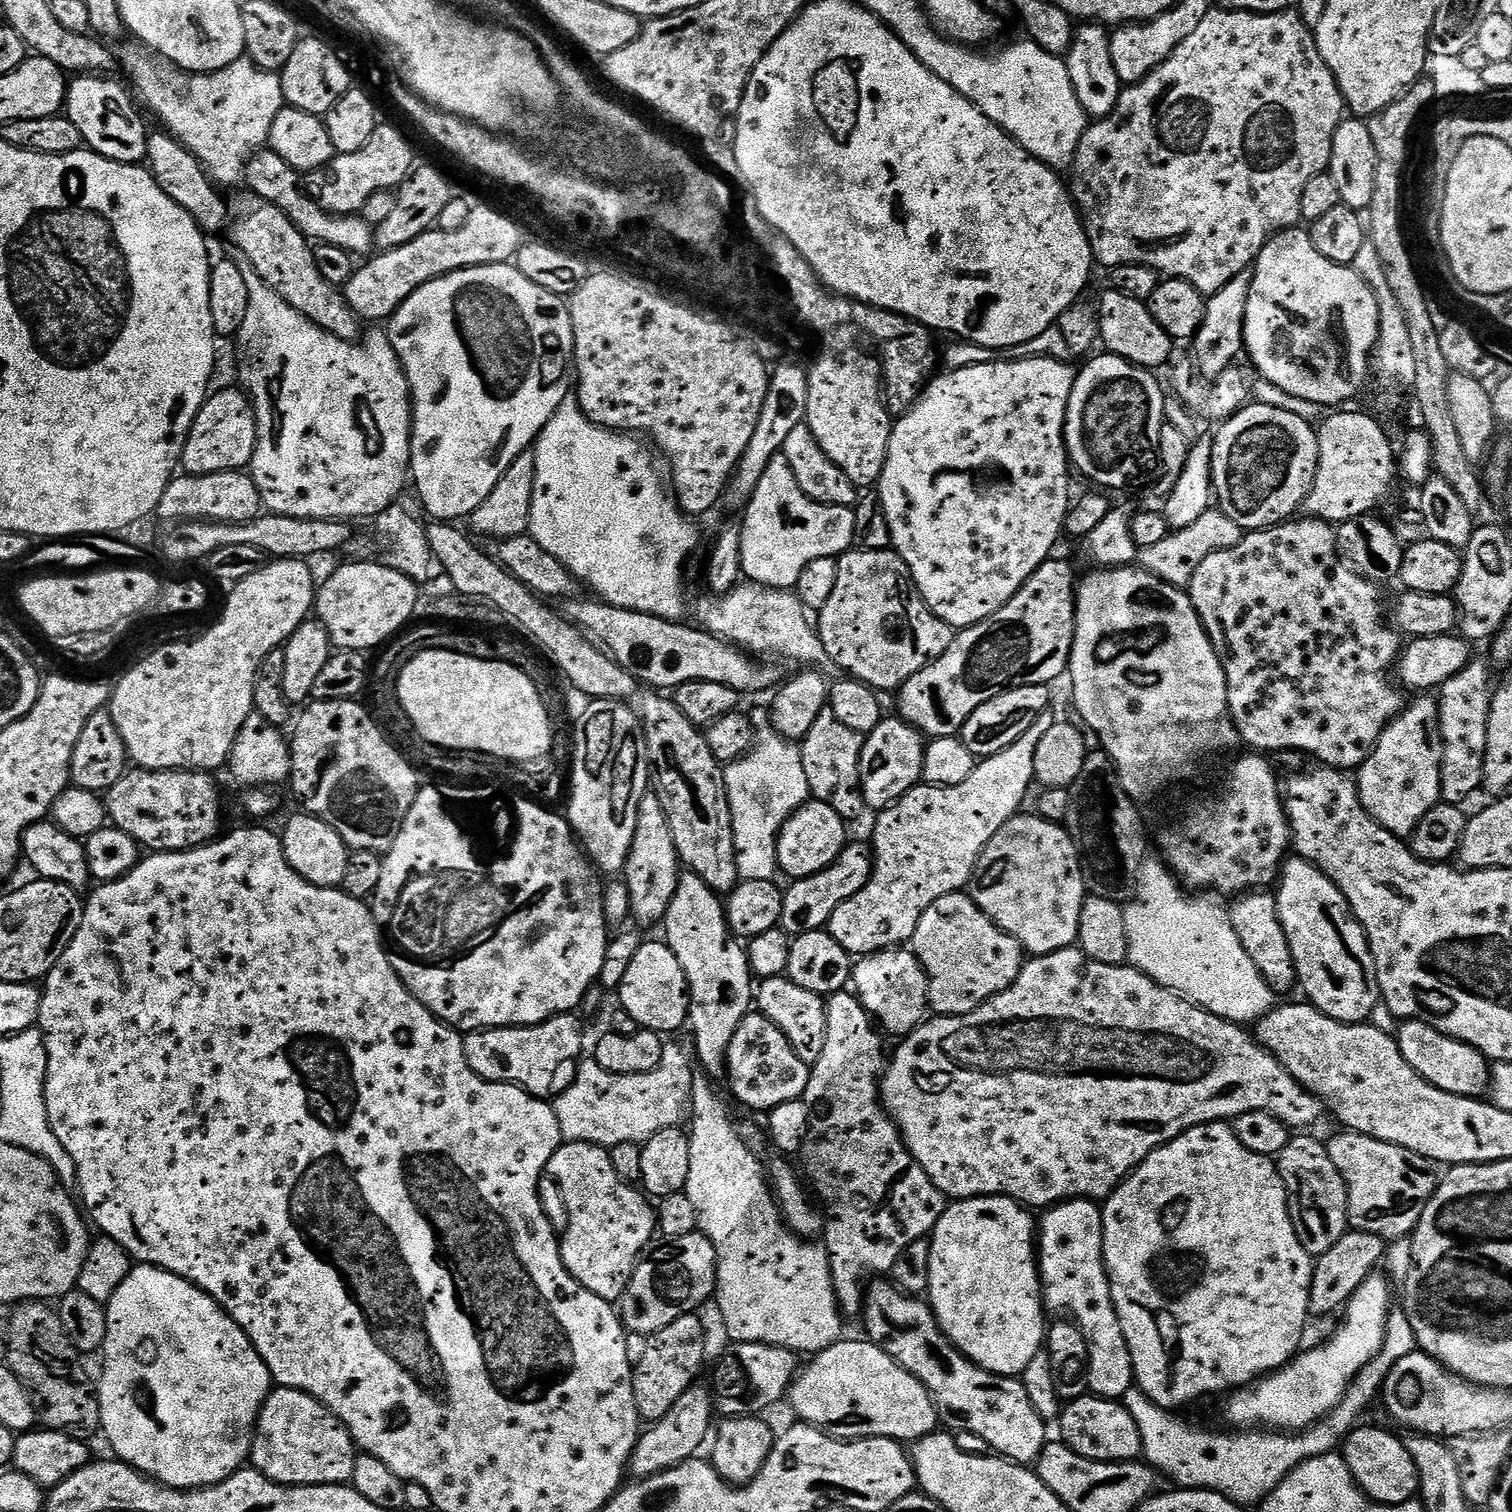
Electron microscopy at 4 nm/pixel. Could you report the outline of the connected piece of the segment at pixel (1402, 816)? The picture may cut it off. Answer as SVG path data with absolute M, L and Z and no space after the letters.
M1424 694L1421 700L1407 705L1396 719L1391 720L1384 733L1378 738L1375 748L1366 758L1366 762L1358 769L1355 777L1356 789L1360 791L1360 801L1365 810L1390 834L1401 838L1411 837L1412 831L1430 814L1435 804L1441 803L1440 787L1442 774L1440 763L1444 754L1444 743L1440 737L1440 706L1431 695Z

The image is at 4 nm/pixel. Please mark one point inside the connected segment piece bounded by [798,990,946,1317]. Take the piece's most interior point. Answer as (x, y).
(877, 1200)

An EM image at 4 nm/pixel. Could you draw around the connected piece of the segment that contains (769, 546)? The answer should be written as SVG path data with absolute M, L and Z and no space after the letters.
M782 454L772 457L757 489L743 509L743 577L751 583L780 591L795 589L798 578L817 558L837 558L853 547L854 511L852 508L819 504L798 486L790 462Z

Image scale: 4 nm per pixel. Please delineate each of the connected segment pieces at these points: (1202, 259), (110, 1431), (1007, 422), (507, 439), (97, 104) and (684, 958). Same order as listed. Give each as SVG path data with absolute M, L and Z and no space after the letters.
M1213 10L1198 22L1198 30L1186 38L1146 78L1123 89L1108 116L1092 120L1085 128L1078 142L1076 157L1070 169L1070 191L1072 201L1080 212L1084 229L1092 247L1097 265L1105 264L1109 270L1123 268L1125 264L1141 264L1154 268L1161 277L1190 282L1206 298L1214 295L1230 278L1249 271L1255 265L1256 257L1268 245L1277 232L1295 228L1301 223L1300 203L1302 190L1314 174L1328 171L1332 157L1332 139L1340 121L1345 119L1346 105L1334 74L1322 62L1313 29L1304 25L1299 11L1283 12L1238 12L1235 10Z
M137 1263L131 1274L114 1290L114 1298L110 1298L106 1305L108 1310L108 1325L106 1326L106 1342L102 1349L104 1356L104 1373L98 1380L98 1395L100 1398L100 1427L102 1436L108 1439L115 1455L125 1464L151 1476L159 1484L171 1488L205 1488L211 1484L222 1482L230 1478L240 1468L245 1467L252 1450L252 1434L256 1430L256 1420L260 1417L260 1407L266 1402L268 1393L274 1387L274 1381L264 1359L250 1342L250 1338L224 1312L217 1300L210 1298L210 1294L194 1286L186 1278L168 1272L164 1268L155 1268L152 1264Z
M1032 357L1029 360L1018 361L1002 361L1000 359L989 362L989 364L968 365L962 369L954 369L952 371L944 370L937 380L929 379L926 387L923 389L922 395L915 401L916 405L905 414L904 417L897 419L892 426L890 434L890 446L886 454L886 466L880 475L880 483L878 485L878 495L882 506L886 510L886 522L890 526L890 534L892 535L892 548L906 562L906 566L912 575L912 581L916 583L916 588L920 591L920 596L928 603L928 609L938 618L942 618L942 622L946 622L953 630L961 628L969 628L978 622L982 622L986 618L990 618L990 614L994 614L1006 602L1010 602L1010 598L1014 598L1014 594L1018 594L1018 590L1023 586L1031 576L1044 565L1045 560L1053 555L1052 547L1056 544L1060 532L1065 531L1066 521L1070 511L1070 500L1068 504L1068 472L1070 473L1070 461L1068 459L1068 448L1064 444L1064 419L1066 418L1066 410L1070 402L1070 394L1074 390L1074 382L1076 381L1077 369L1071 363L1062 361L1054 361L1048 357Z
M511 263L483 264L477 268L463 268L445 276L439 276L422 285L391 316L386 324L388 341L394 346L404 373L408 376L408 389L412 391L412 463L410 476L416 480L416 492L424 503L426 511L436 522L456 522L459 516L471 517L472 512L498 486L500 479L506 474L516 459L535 445L541 430L550 422L550 418L562 406L562 402L570 394L570 369L574 364L574 334L568 304L550 290L530 282Z
M104 74L77 75L68 85L66 115L74 126L78 126L81 141L91 151L119 164L139 165L148 155L150 128L144 125L136 109L137 101L133 93L128 93L118 81L112 79L116 78Z
M687 870L679 873L677 890L664 915L662 928L663 939L686 974L688 1024L696 1043L695 1057L709 1077L723 1077L730 1038L734 1038L738 1022L742 1022L754 1004L754 973L748 965L745 945L729 932L721 897L698 874Z

